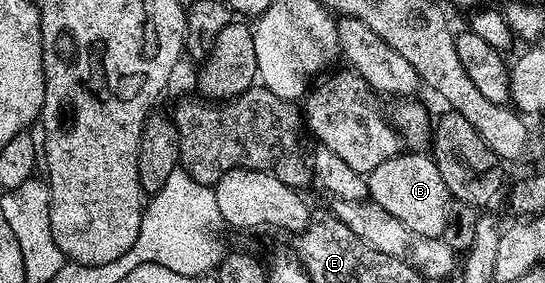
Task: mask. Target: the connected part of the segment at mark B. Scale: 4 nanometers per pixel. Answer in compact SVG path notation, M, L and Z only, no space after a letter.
M421 150L402 151L380 162L367 179L373 203L383 206L387 214L395 214L395 218L399 218L407 230L415 230L415 234L424 236L441 237L451 195L432 155Z

